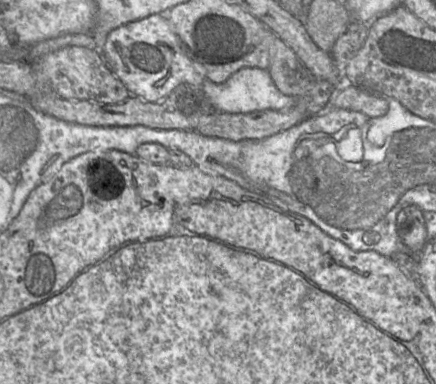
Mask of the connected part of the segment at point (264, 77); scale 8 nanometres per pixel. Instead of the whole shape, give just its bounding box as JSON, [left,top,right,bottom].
[201,68,299,113]

